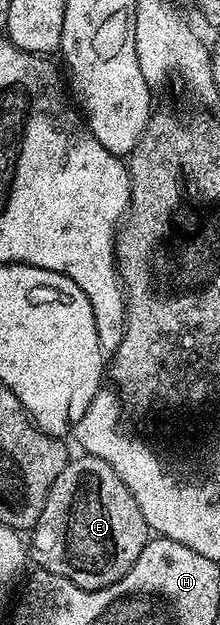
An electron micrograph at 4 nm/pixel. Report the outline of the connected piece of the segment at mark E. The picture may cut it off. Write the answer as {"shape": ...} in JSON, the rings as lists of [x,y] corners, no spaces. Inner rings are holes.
{"shape":[[[79,455],[76,461],[68,460],[53,487],[49,487],[41,519],[29,533],[29,557],[38,568],[61,575],[77,587],[104,589],[117,583],[137,563],[137,555],[148,540],[145,515],[141,515],[137,499],[117,471],[105,459]]]}

